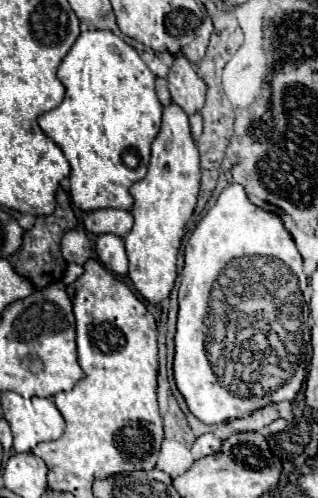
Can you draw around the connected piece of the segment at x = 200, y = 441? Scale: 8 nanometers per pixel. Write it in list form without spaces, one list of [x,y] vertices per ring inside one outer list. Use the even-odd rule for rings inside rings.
[[[204,434],[204,436],[196,438],[196,442],[192,444],[192,456],[198,460],[202,456],[218,452],[220,448],[222,448],[222,438],[218,438],[214,434]]]

